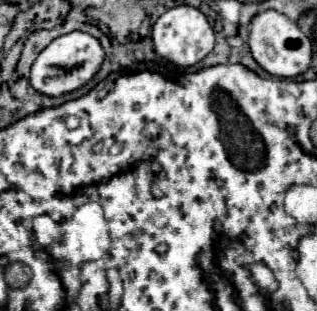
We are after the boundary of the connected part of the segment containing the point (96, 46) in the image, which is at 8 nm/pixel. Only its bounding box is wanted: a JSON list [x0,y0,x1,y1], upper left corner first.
[37,31,105,71]

